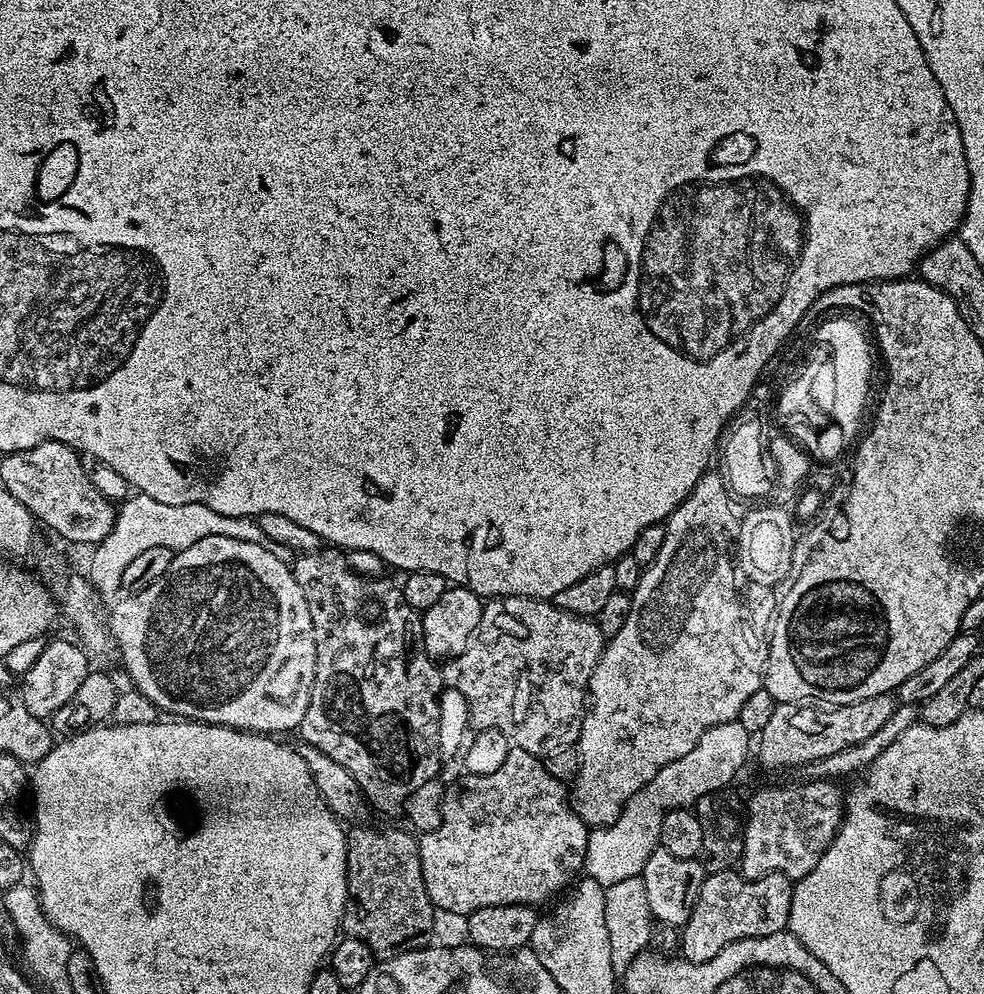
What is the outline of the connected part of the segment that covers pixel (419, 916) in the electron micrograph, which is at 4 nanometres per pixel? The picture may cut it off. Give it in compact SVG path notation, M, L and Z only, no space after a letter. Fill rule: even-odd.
M356 828L347 833L348 837L348 897L344 903L344 919L342 928L347 935L353 936L355 940L366 942L366 946L371 950L373 957L387 958L397 956L410 950L429 947L433 943L432 927L434 926L434 916L436 908L428 896L426 882L422 878L422 866L420 865L420 846L417 837L411 831L403 832L400 828Z

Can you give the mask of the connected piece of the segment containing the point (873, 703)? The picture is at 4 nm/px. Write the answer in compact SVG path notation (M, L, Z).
M878 694L874 698L859 700L853 704L835 706L809 706L804 702L777 703L770 714L770 722L759 729L760 760L768 768L796 768L813 764L818 758L838 754L854 742L866 742L894 714L898 707L895 695Z

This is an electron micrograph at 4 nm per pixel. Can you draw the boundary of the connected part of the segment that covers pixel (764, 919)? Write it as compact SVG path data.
M739 871L707 873L702 882L702 890L696 899L694 910L690 918L682 925L684 937L680 940L680 948L683 959L701 964L710 962L714 954L718 954L726 946L730 946L739 940L759 940L761 936L773 936L785 931L790 918L790 906L792 905L793 881L780 872L767 872L762 878L748 880L740 875Z

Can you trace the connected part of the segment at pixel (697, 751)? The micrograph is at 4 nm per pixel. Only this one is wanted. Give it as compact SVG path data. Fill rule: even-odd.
M712 728L706 730L702 738L698 738L690 754L674 758L674 762L662 766L658 774L654 774L654 779L664 780L662 784L658 784L658 788L651 782L646 782L642 790L635 792L626 801L614 823L589 831L583 867L587 879L607 886L622 882L622 878L641 875L646 866L646 858L650 858L650 854L658 847L662 822L668 811L671 808L695 806L703 793L712 792L712 748L704 748L704 740L712 740Z

